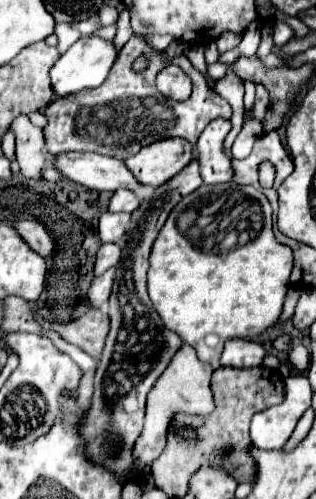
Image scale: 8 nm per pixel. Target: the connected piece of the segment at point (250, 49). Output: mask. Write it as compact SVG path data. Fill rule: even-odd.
M254 21L244 31L244 37L242 37L240 45L236 49L226 51L226 53L220 55L220 63L234 63L240 57L252 57L252 55L256 55L258 45L260 45L260 31L262 31L262 23L260 21Z

